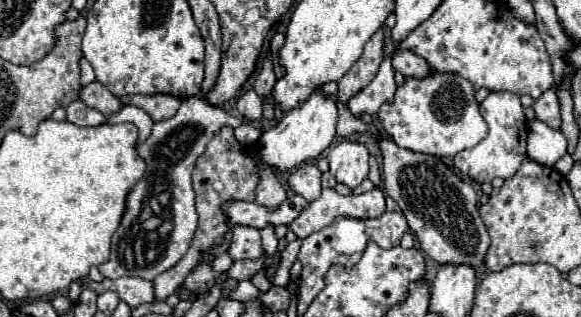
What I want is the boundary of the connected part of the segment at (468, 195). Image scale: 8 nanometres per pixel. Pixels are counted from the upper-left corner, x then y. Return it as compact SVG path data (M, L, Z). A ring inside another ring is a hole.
M335 98L339 110L337 136L349 136L349 132L369 132L383 154L383 184L387 194L399 204L401 212L407 218L409 228L417 236L425 254L429 254L439 264L467 264L479 266L485 260L485 252L489 248L489 234L479 216L477 194L471 182L461 180L447 164L437 160L435 156L413 152L407 148L399 148L391 138L385 138L373 124L365 124L355 118L349 108Z

